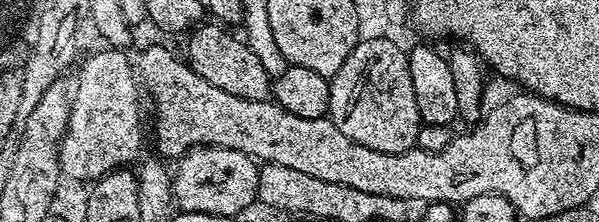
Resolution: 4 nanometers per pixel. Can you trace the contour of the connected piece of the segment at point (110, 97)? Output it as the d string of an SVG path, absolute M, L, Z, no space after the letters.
M108 46L102 49L82 62L77 85L71 88L65 136L57 150L62 173L68 179L70 176L73 180L96 182L116 168L132 165L142 155L141 88L137 85L137 68L128 51Z

